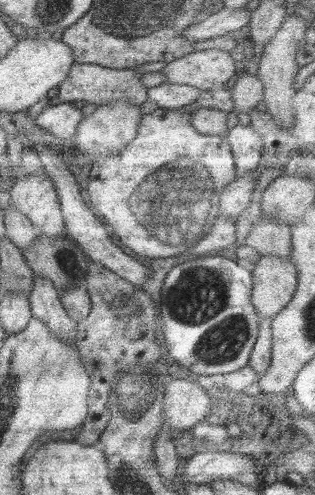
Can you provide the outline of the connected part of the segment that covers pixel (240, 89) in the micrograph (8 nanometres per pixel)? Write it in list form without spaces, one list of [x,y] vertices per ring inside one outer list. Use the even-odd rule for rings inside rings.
[[[242,73],[236,78],[233,87],[230,88],[232,99],[232,111],[234,113],[250,113],[256,104],[260,102],[262,96],[262,85],[256,75]]]

